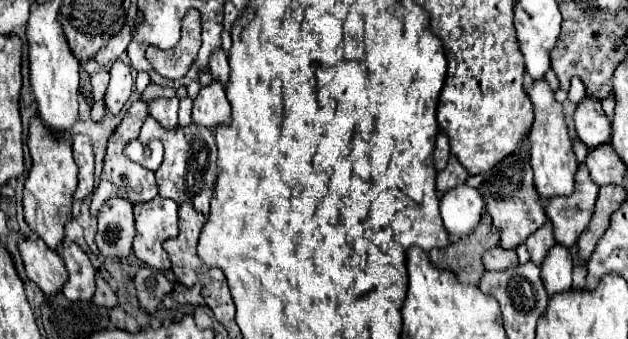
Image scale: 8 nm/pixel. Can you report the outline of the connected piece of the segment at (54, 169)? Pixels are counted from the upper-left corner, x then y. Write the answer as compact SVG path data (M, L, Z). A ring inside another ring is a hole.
M40 118L32 120L28 134L32 170L24 186L24 216L26 224L56 252L64 240L64 226L72 220L72 200L78 184L78 166L72 158L72 142L68 136L52 134Z

